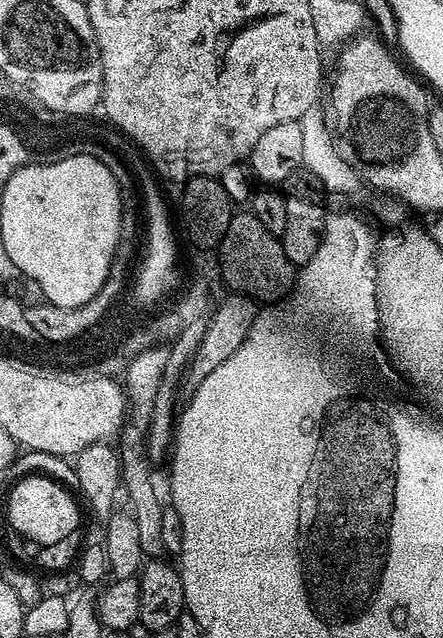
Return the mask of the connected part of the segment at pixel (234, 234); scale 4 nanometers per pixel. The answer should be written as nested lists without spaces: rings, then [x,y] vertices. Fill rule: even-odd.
[[[250,211],[237,212],[226,227],[218,246],[219,272],[228,280],[228,289],[253,299],[280,299],[289,292],[294,281],[294,267],[286,259],[280,238],[275,237]]]

